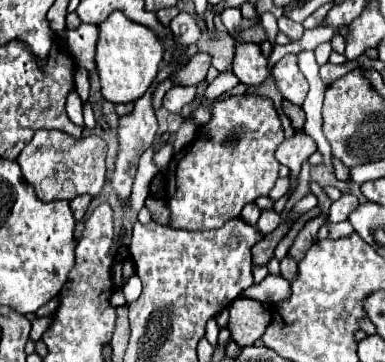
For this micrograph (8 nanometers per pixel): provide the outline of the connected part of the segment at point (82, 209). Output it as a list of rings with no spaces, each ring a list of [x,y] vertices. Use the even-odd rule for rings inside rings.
[[[78,196],[78,198],[74,198],[72,202],[70,202],[70,210],[72,210],[72,214],[74,214],[74,218],[76,220],[82,220],[84,218],[84,214],[86,214],[86,208],[90,206],[90,196]]]

